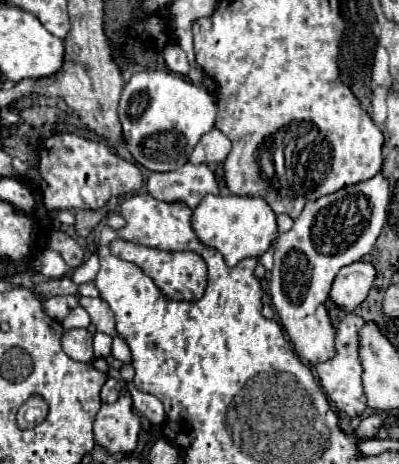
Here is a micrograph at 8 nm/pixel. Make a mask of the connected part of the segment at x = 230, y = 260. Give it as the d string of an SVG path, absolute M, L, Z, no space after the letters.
M205 196L193 210L193 230L199 240L223 254L227 266L235 266L243 258L259 258L277 238L277 216L263 198L249 196Z

